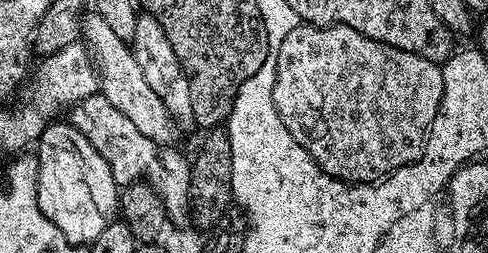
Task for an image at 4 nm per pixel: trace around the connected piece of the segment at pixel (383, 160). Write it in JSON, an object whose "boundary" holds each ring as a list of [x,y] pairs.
{"boundary":[[[303,22],[292,33],[281,36],[278,52],[273,56],[276,61],[276,81],[272,89],[272,97],[276,105],[276,113],[280,113],[280,121],[284,121],[284,129],[296,137],[296,141],[316,161],[316,165],[327,177],[343,179],[351,185],[374,185],[398,171],[401,167],[408,167],[422,156],[422,149],[426,146],[426,137],[430,134],[430,126],[440,109],[442,100],[442,68],[437,63],[428,61],[424,57],[416,57],[416,53],[408,53],[404,49],[396,49],[387,43],[369,39],[356,29],[336,23],[332,27],[315,27],[314,24]]]}

